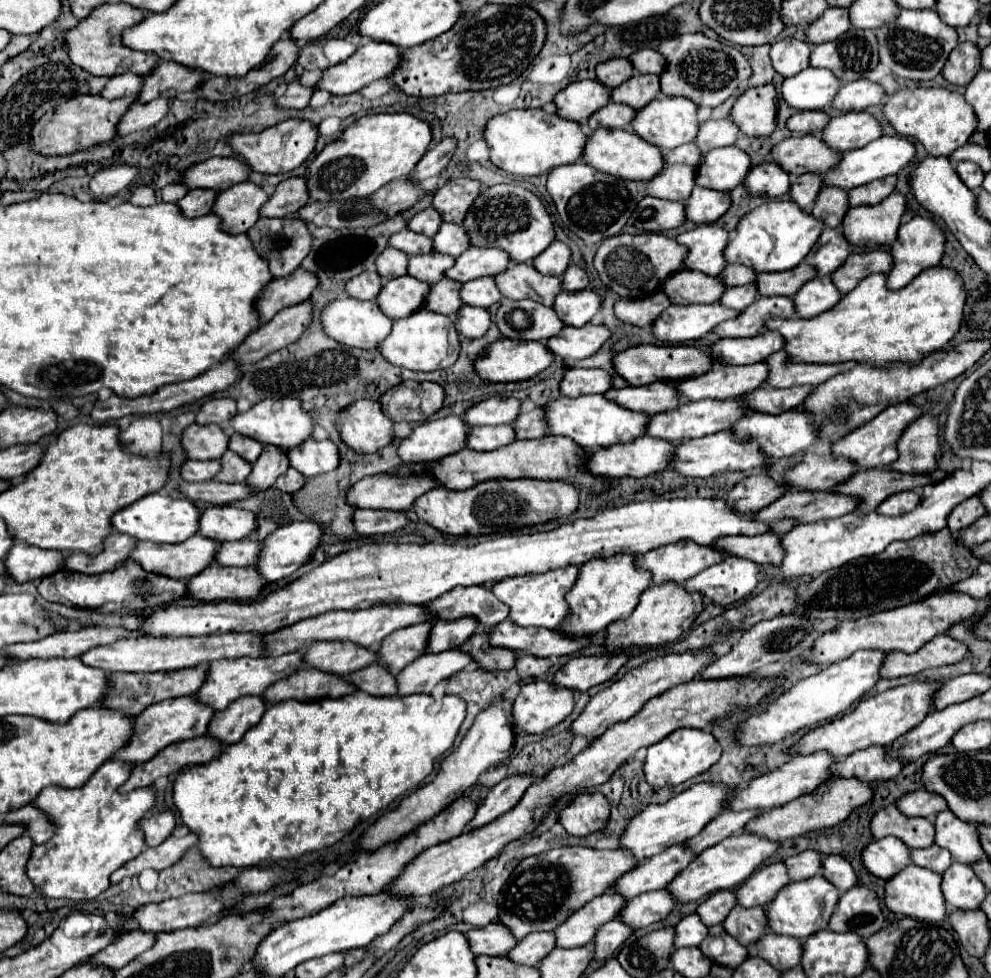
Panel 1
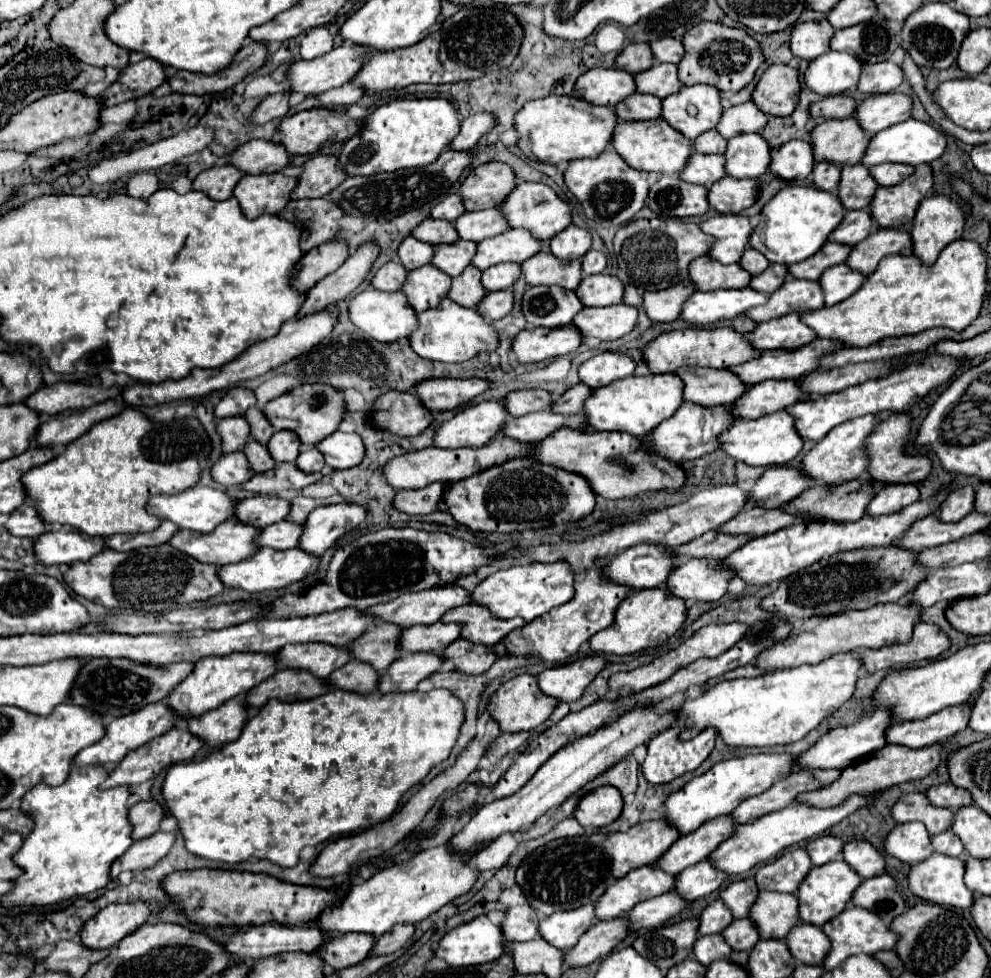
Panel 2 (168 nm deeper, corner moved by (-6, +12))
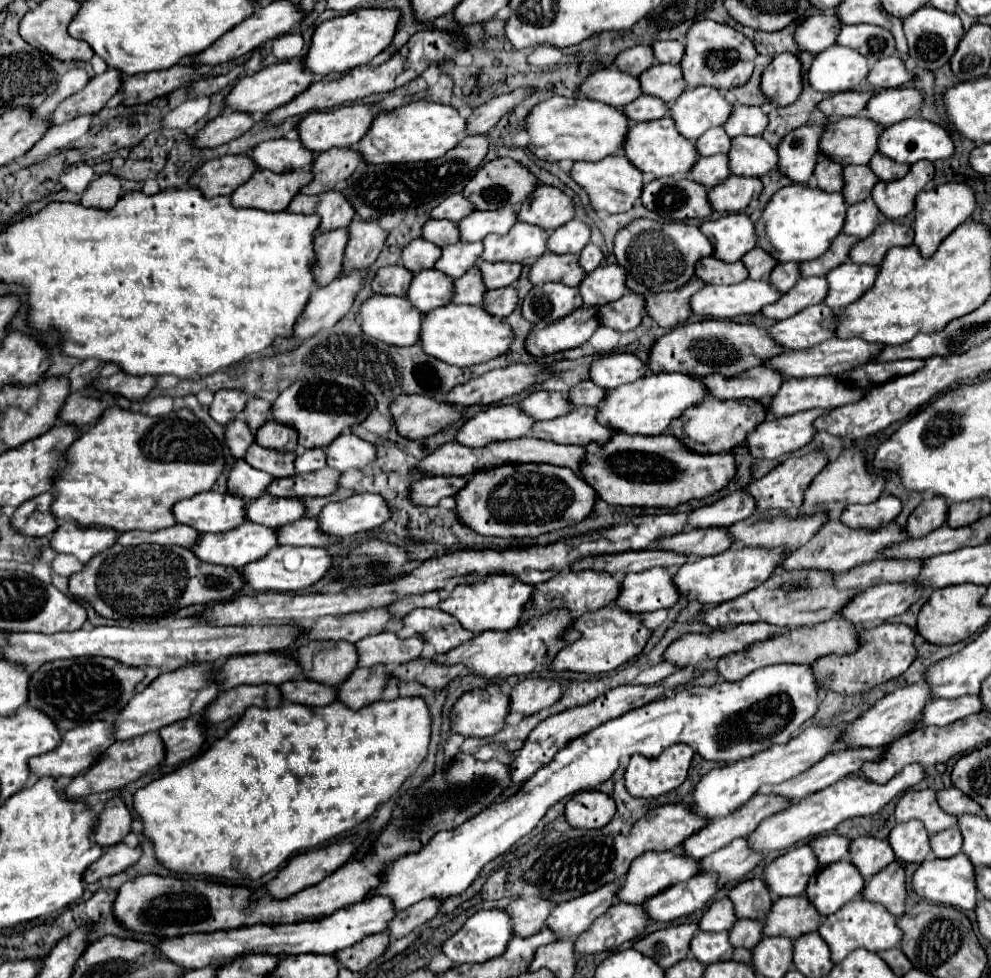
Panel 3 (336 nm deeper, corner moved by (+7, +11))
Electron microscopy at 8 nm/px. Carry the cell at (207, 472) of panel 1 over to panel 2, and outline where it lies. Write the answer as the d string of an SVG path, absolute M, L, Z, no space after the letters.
M237 451L237 453L229 453L223 455L213 467L211 467L211 475L217 483L231 487L231 485L241 485L247 483L255 471L249 467L249 461L245 457L245 453Z

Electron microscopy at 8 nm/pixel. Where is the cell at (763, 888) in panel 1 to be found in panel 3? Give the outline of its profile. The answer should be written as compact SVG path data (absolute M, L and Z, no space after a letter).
M796 846L766 864L764 882L776 896L800 896L806 890L806 882L818 872L818 868L818 860L810 846Z

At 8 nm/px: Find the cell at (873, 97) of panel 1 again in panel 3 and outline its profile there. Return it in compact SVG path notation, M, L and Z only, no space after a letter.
M890 56L890 58L880 58L878 62L872 64L866 82L876 90L884 90L884 88L898 88L906 84L910 78L912 76L906 72L904 62L898 60L896 56Z

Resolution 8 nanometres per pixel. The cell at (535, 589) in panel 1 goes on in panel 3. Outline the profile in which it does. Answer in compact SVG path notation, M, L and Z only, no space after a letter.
M490 574L488 578L474 582L474 584L462 584L452 590L452 594L438 604L444 612L456 616L462 624L462 628L470 632L484 632L484 630L512 630L522 624L522 616L526 610L526 604L532 602L534 586L514 578L514 574Z

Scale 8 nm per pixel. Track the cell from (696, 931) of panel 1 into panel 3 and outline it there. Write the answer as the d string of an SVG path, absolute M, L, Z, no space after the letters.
M728 898L714 900L710 908L704 912L704 916L698 922L698 928L704 932L722 932L728 930L734 924L734 910L732 902Z

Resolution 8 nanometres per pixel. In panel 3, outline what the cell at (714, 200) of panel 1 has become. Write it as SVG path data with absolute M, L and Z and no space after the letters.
M730 176L708 190L708 200L718 212L742 212L762 190L760 178Z

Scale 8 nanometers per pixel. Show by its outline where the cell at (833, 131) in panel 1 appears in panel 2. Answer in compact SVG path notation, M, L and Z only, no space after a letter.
M885 93L885 95L871 95L857 105L855 119L859 125L875 135L895 123L901 123L911 117L913 99L905 93Z

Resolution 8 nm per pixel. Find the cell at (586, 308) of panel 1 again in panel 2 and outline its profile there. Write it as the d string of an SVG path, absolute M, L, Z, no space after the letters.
M591 275L581 281L577 287L577 297L585 307L607 307L623 301L625 285L615 275Z

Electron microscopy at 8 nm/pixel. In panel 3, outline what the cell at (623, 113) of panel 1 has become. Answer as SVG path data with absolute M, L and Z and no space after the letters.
M640 96L634 102L626 104L622 108L622 112L626 114L626 118L630 122L650 122L650 120L658 120L664 118L668 114L668 104L662 102L660 98L654 96Z

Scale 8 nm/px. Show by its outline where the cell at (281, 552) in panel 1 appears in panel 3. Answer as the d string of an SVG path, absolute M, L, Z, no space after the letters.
M354 494L348 500L330 502L318 514L320 532L344 538L356 532L372 530L390 518L388 506L378 494Z

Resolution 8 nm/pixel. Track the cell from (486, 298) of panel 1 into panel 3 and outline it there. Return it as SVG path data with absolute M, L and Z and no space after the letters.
M482 262L480 264L480 272L482 272L482 282L484 286L490 288L504 288L504 286L512 286L516 282L516 278L520 276L522 266L520 264L510 264L510 262L498 262L498 264L490 264L490 262Z

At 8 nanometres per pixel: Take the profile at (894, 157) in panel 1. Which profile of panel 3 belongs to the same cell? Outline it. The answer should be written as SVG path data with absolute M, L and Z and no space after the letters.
M910 118L882 130L880 140L878 140L878 152L900 164L914 164L918 160L934 162L934 160L950 158L954 152L954 142L942 126L928 120L920 120L920 118Z

